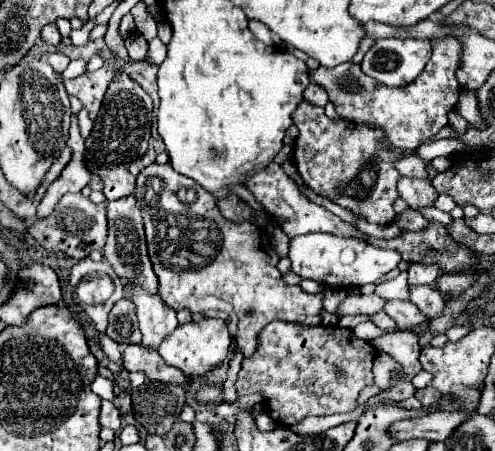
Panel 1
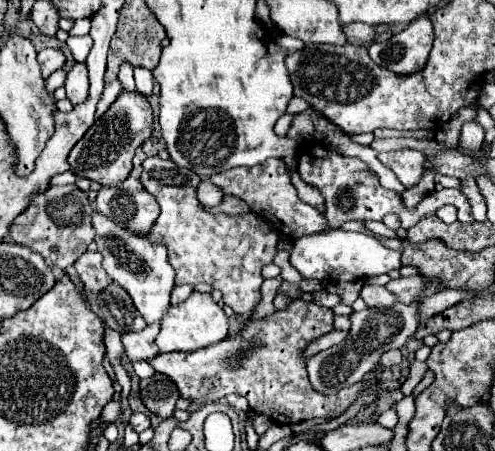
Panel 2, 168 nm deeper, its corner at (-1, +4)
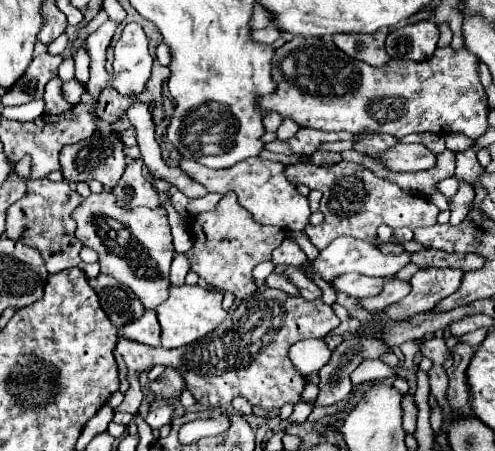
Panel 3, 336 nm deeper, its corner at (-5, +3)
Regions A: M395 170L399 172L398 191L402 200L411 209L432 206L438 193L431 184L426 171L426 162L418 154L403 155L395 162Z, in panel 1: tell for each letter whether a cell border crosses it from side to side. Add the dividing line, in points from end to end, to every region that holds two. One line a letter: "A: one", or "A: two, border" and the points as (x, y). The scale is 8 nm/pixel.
A: two, border (400, 175), (417, 176), (430, 180)

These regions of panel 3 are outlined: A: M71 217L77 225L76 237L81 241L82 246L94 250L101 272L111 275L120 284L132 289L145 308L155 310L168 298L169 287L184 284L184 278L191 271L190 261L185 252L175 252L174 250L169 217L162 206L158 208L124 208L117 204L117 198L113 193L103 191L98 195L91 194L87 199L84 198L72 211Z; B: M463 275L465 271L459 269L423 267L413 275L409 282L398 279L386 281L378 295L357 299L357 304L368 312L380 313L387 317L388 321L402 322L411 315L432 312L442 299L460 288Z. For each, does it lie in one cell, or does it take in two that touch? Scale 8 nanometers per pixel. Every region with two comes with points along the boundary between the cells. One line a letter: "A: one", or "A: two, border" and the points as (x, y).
A: two, border (175, 252), (169, 266), (169, 280), (171, 284)
B: two, border (409, 281), (408, 292), (397, 301), (388, 305), (380, 313)

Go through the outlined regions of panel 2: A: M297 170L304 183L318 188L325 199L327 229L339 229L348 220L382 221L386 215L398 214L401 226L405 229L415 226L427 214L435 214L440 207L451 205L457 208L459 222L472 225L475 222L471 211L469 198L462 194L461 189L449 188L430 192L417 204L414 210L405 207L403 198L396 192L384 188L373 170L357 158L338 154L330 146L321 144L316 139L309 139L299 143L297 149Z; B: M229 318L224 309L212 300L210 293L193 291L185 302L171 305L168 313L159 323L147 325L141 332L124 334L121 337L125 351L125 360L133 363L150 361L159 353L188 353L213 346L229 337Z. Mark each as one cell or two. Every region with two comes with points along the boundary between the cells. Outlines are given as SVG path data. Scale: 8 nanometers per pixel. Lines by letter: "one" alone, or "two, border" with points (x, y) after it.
A: one
B: two, border (159, 323), (159, 332), (154, 340), (159, 352)

